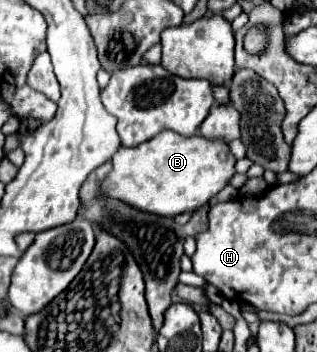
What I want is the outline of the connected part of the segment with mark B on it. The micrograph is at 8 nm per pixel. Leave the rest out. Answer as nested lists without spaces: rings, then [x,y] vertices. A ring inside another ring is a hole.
[[[163,131],[161,135],[155,135],[153,139],[137,145],[137,147],[121,147],[113,155],[113,171],[103,181],[103,193],[115,199],[121,199],[141,211],[149,211],[155,215],[175,217],[185,211],[193,211],[201,205],[205,205],[213,195],[217,195],[235,175],[235,157],[229,149],[229,145],[221,139],[205,139],[201,135],[183,137],[175,131]]]

